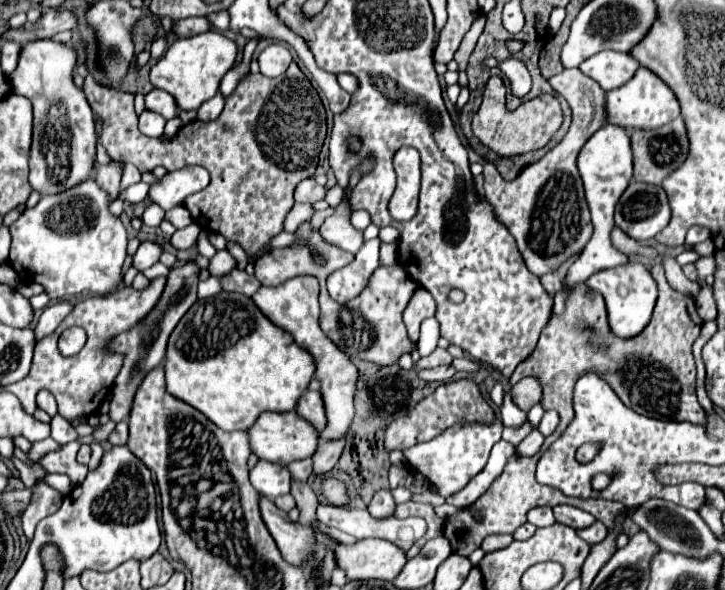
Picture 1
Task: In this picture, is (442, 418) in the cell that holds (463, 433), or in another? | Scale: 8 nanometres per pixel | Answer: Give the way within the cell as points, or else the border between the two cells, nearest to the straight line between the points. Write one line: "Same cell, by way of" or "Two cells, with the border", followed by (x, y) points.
Two cells, with the border (402, 451), (412, 448), (417, 444), (431, 441), (442, 431), (455, 424), (479, 423), (489, 425), (497, 419)

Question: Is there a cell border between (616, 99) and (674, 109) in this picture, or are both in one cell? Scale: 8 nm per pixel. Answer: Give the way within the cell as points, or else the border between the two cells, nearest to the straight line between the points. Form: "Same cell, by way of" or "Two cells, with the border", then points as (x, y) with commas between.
Same cell, by way of (617, 106), (654, 106)

